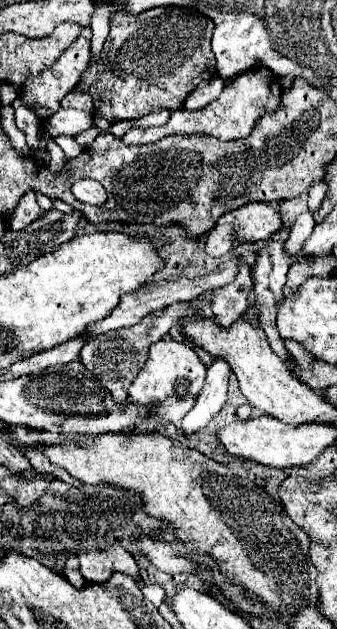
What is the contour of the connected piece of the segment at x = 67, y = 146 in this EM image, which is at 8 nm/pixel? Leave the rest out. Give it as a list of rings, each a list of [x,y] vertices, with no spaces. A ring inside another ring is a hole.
[[[57,137],[55,139],[55,143],[63,149],[63,153],[67,155],[67,159],[71,159],[71,157],[77,157],[83,149],[79,147],[79,143],[75,141],[75,137]]]

